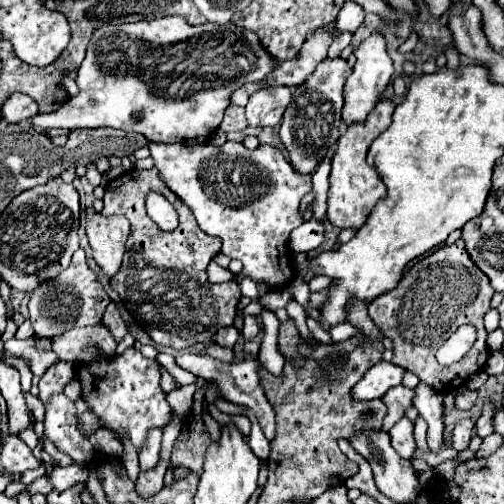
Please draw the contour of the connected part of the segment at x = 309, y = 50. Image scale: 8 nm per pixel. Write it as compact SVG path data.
M329 23L317 29L315 33L311 33L309 39L303 43L299 55L285 61L279 69L273 71L273 85L293 87L307 81L307 77L313 73L317 63L327 57L327 49L333 41L331 39L333 31L335 31L335 23Z

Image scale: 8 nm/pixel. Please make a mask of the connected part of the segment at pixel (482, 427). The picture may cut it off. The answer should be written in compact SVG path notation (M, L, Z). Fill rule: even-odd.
M485 403L485 409L483 409L483 415L479 417L479 421L475 423L475 433L485 439L487 435L493 433L493 415L495 415L495 407L493 403Z

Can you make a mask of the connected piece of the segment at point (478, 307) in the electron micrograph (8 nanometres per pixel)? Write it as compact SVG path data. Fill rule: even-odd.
M463 241L439 247L437 251L415 261L405 273L395 289L377 297L367 309L369 317L377 325L383 337L393 341L393 361L395 365L415 373L429 387L459 387L469 375L477 373L489 359L489 349L485 345L483 317L489 311L493 289L485 273L481 273L469 259ZM461 323L471 323L477 329L477 341L473 349L453 365L439 365L435 359L437 349Z

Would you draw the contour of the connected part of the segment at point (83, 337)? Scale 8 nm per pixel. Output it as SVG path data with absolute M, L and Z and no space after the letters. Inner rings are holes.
M91 325L81 329L71 329L53 339L51 349L69 363L77 361L93 361L93 357L111 357L117 349L113 335L107 327Z

